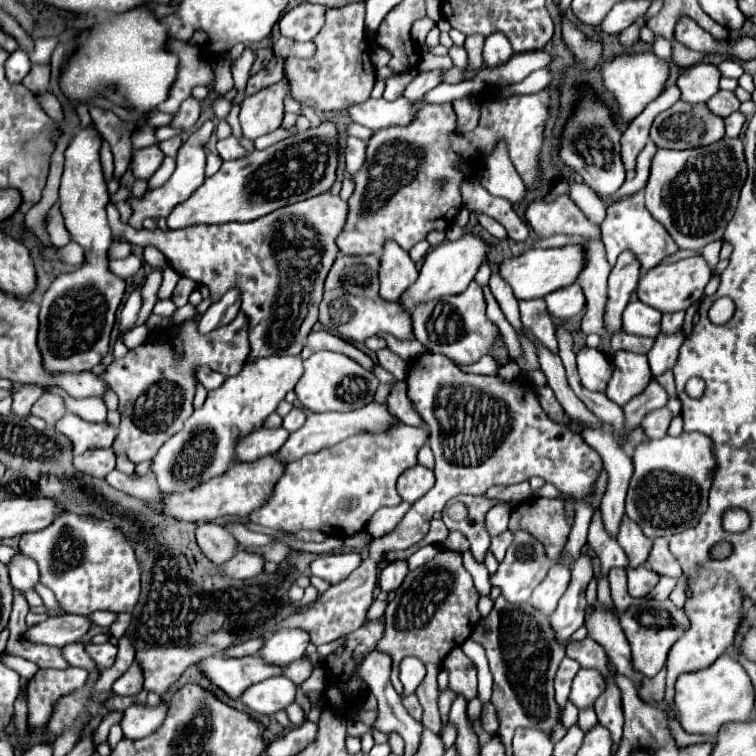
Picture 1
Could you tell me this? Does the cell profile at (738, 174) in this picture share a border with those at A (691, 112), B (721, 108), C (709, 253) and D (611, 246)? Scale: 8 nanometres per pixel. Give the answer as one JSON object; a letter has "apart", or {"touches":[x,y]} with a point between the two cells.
{"A":{"touches":[690,148]},"B":"apart","C":{"touches":[711,241]},"D":{"touches":[659,221]}}

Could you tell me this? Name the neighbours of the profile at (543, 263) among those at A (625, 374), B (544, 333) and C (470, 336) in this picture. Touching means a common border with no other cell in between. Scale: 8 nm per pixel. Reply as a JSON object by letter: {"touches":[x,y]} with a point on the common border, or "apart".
{"A":"apart","B":{"touches":[531,298]},"C":"apart"}

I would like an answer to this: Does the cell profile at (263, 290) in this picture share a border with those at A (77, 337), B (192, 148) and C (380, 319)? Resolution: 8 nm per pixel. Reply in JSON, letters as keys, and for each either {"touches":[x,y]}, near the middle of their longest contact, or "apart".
{"A":{"touches":[107,219]},"B":{"touches":[134,227]},"C":{"touches":[323,289]}}

